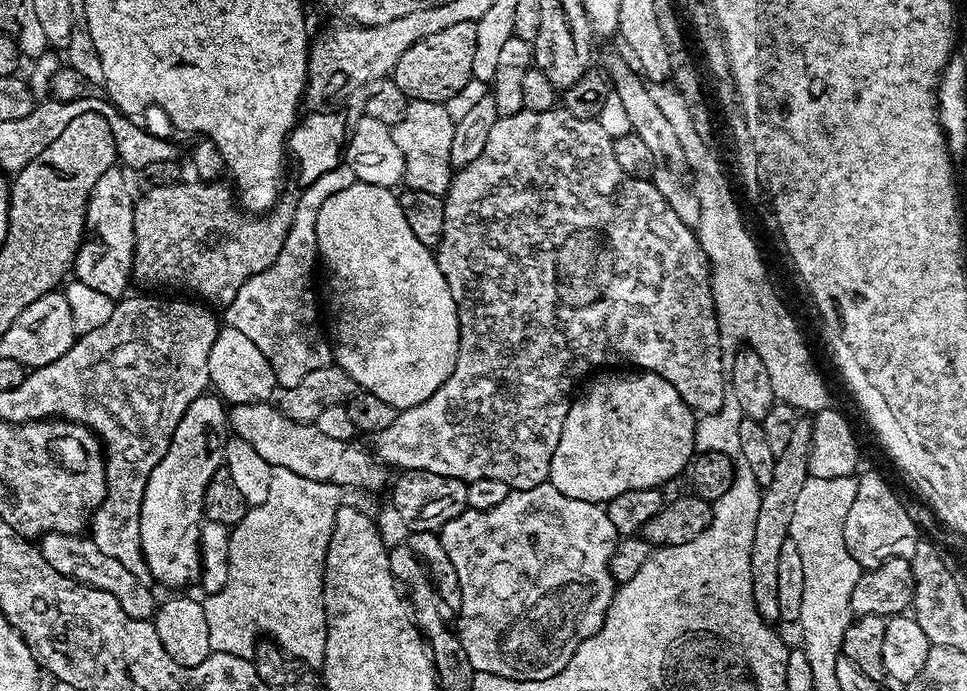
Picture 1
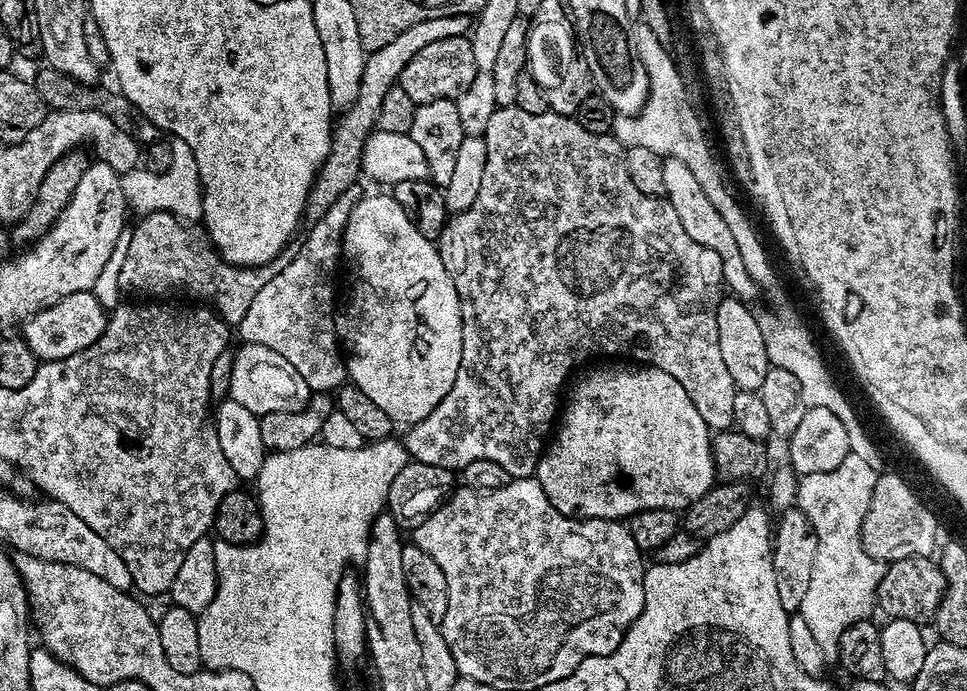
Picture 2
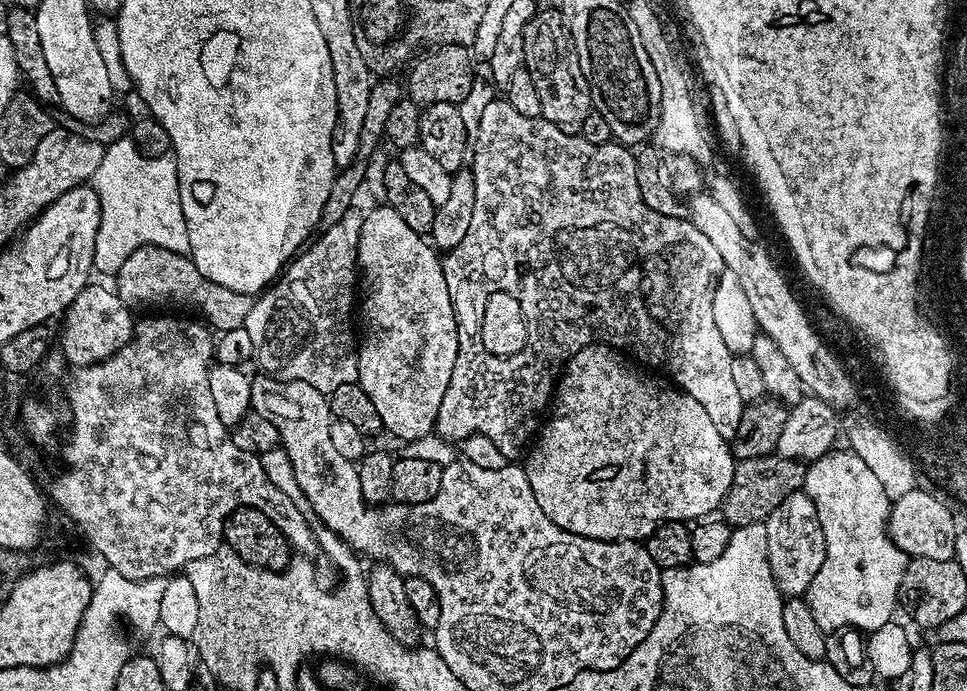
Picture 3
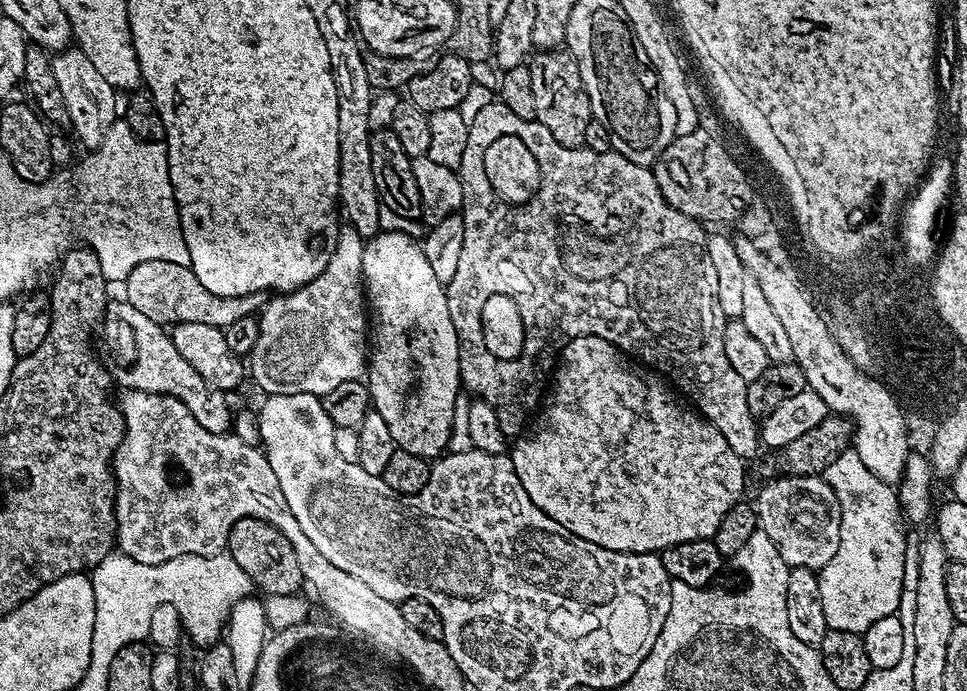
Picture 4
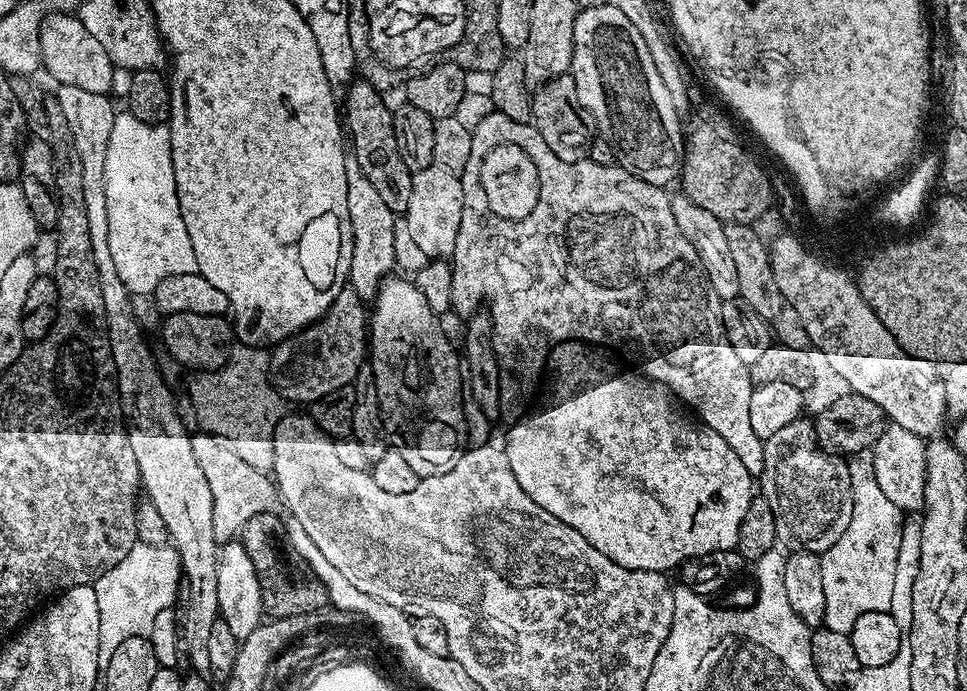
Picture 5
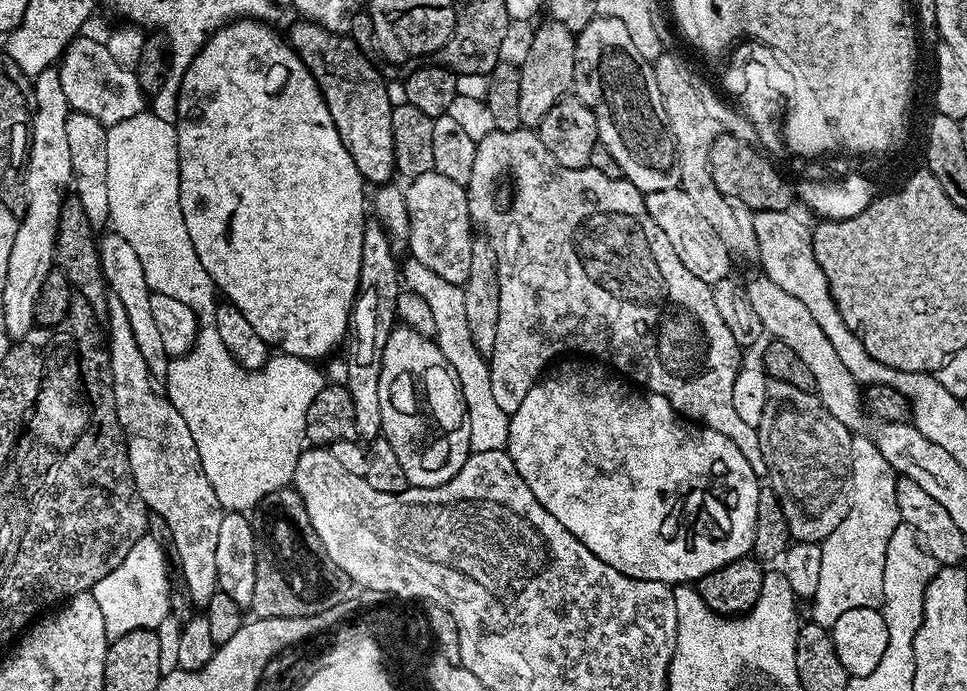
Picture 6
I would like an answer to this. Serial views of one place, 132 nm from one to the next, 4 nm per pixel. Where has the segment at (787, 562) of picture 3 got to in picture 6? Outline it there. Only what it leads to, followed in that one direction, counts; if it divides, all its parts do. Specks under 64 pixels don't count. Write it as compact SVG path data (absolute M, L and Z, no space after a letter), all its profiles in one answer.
M789 384L777 385L774 394L769 395L756 433L762 446L766 484L774 490L782 506L782 514L786 514L789 537L793 541L820 544L830 534L834 534L834 530L838 530L852 505L853 433L842 426L842 422L838 422L838 418L834 418L826 406L822 406L819 396Z

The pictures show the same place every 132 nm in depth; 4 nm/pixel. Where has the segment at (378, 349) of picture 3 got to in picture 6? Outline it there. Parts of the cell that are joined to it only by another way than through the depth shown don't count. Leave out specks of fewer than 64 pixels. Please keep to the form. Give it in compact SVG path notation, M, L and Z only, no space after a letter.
M405 326L393 328L386 338L386 350L382 350L382 378L378 378L378 403L382 409L382 436L394 446L398 463L405 472L409 485L414 488L436 488L450 482L470 455L470 422L466 402L462 398L456 371L446 362L435 339L424 337Z

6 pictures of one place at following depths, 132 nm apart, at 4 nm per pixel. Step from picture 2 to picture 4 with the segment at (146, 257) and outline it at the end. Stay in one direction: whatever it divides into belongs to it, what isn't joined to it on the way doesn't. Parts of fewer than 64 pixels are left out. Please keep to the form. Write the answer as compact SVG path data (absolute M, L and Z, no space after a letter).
M142 262L142 266L134 266L128 279L123 281L123 299L127 300L134 310L146 314L150 322L158 322L165 326L175 326L182 322L202 322L205 326L214 326L231 330L248 315L259 313L266 303L265 293L251 292L248 296L219 296L210 294L202 282L192 273L189 266L178 266L178 262Z

